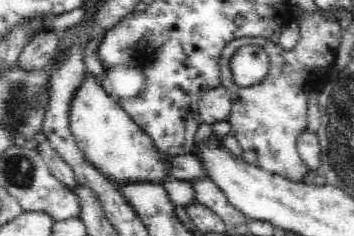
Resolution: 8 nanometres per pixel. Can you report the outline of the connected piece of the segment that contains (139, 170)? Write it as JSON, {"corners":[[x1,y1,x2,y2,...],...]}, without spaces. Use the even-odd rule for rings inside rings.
{"corners":[[86,68,82,85,74,90,74,96,70,98,68,126,86,160,105,177,161,185,162,180,168,177,164,155,154,148,150,137,134,123,118,102,110,98,100,78,93,76]]}

